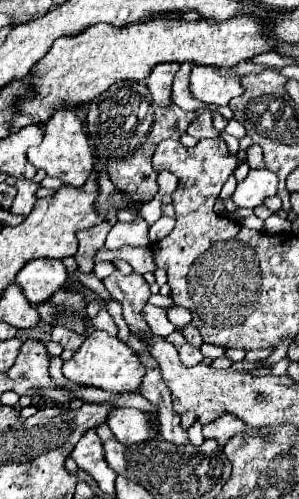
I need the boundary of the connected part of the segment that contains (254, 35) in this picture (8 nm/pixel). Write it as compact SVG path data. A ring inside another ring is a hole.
M157 17L127 27L111 27L105 23L93 25L87 31L71 37L57 39L51 51L43 57L43 63L35 67L35 75L29 77L35 87L35 99L21 103L19 109L33 115L37 121L47 121L57 109L89 103L101 95L107 87L121 79L147 79L149 71L157 63L197 63L221 69L231 69L239 61L251 59L263 51L271 51L271 43L263 37L263 23L251 17L235 17L227 23L183 21Z

